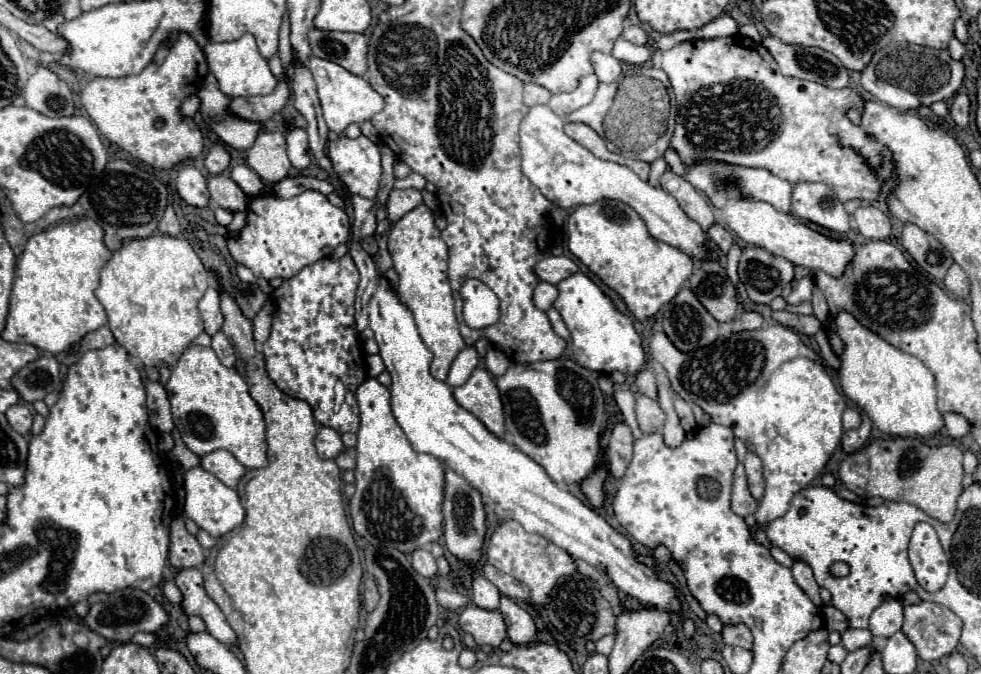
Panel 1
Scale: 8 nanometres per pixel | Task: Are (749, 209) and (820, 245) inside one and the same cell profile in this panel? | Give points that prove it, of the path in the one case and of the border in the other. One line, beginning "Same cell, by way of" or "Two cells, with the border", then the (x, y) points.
Same cell, by way of (776, 230), (797, 236)

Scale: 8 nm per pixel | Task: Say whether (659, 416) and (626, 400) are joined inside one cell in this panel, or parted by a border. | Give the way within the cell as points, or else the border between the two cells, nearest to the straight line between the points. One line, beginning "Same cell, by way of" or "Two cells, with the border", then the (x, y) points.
Two cells, with the border (636, 394), (636, 404), (634, 407), (634, 411), (636, 414), (637, 422), (639, 423), (639, 428), (643, 431), (644, 435)

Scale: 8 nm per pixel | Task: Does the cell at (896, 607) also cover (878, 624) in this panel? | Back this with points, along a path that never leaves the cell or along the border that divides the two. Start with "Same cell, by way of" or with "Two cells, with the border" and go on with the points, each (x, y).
Same cell, by way of (886, 615)

